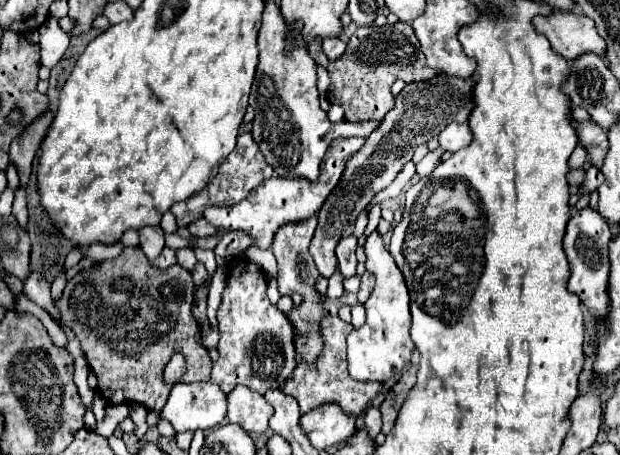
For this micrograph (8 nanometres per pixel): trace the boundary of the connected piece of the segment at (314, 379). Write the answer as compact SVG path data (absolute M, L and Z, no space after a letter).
M337 315L335 317L325 317L323 319L323 339L325 339L325 349L317 361L317 365L309 367L305 363L299 363L291 377L285 381L283 391L299 401L299 407L303 413L309 413L311 409L317 409L325 403L337 403L347 415L359 417L367 405L381 393L383 383L371 383L371 381L355 381L351 379L347 371L347 335L353 331L351 323L341 321Z

